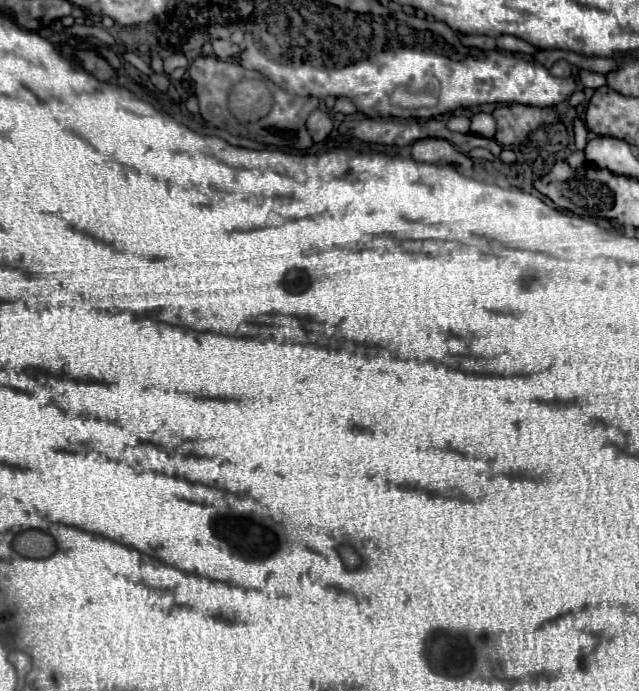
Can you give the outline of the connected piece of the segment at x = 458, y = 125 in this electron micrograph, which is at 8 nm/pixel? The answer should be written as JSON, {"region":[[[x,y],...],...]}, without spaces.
{"region":[[[451,116],[447,120],[447,128],[453,132],[469,132],[469,118],[467,116]]]}

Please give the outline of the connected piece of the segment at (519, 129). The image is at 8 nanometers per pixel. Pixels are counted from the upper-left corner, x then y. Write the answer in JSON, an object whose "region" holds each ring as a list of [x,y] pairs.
{"region":[[[511,104],[495,108],[493,116],[497,120],[495,140],[503,146],[515,146],[523,142],[529,136],[529,132],[539,128],[543,122],[551,122],[555,118],[555,112],[553,108]]]}

